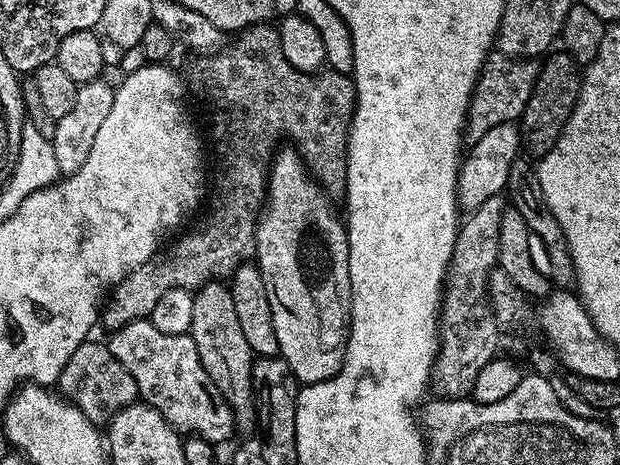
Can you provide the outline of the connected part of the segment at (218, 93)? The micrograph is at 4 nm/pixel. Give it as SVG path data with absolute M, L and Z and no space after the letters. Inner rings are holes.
M260 24L258 26L249 26L246 30L240 30L226 43L226 46L218 53L212 53L210 56L199 58L199 67L195 70L195 82L203 89L203 98L207 101L207 106L211 109L211 146L215 149L215 162L219 167L215 170L215 187L210 187L209 202L211 198L211 207L207 210L207 215L184 236L180 242L175 242L171 247L160 249L158 254L154 254L145 264L141 264L131 275L125 280L121 280L121 284L117 284L112 289L109 297L105 302L105 309L101 314L101 326L104 326L107 332L120 330L127 322L133 322L137 318L147 318L153 312L153 304L157 304L157 300L161 300L161 296L165 292L169 292L169 288L185 288L192 292L204 286L207 282L226 279L235 273L237 267L244 265L248 260L255 257L255 224L259 221L259 212L263 208L263 203L267 196L267 176L271 159L276 153L277 145L275 141L278 138L292 138L294 145L303 156L308 170L314 174L319 185L332 196L342 195L347 189L347 133L351 127L351 117L355 111L355 84L348 75L336 74L334 70L327 68L322 72L306 74L300 70L295 70L293 64L289 64L289 60L285 60L285 52L281 52L281 40L279 39L279 31L274 25Z

